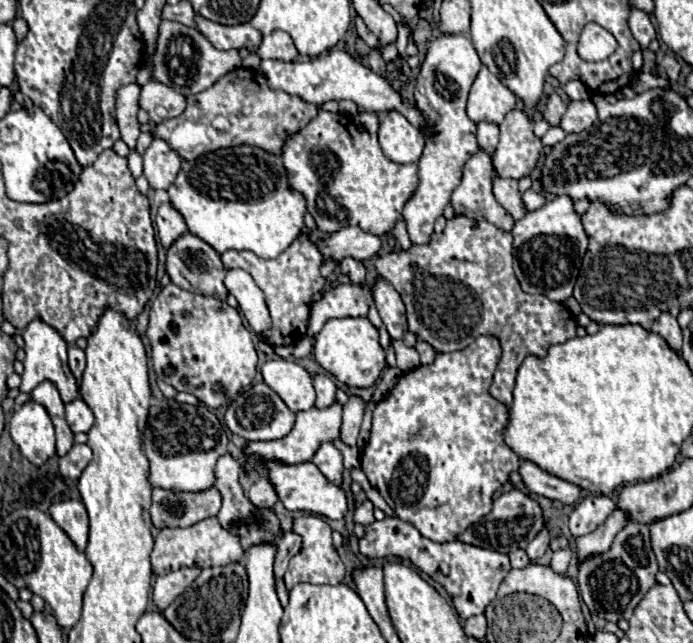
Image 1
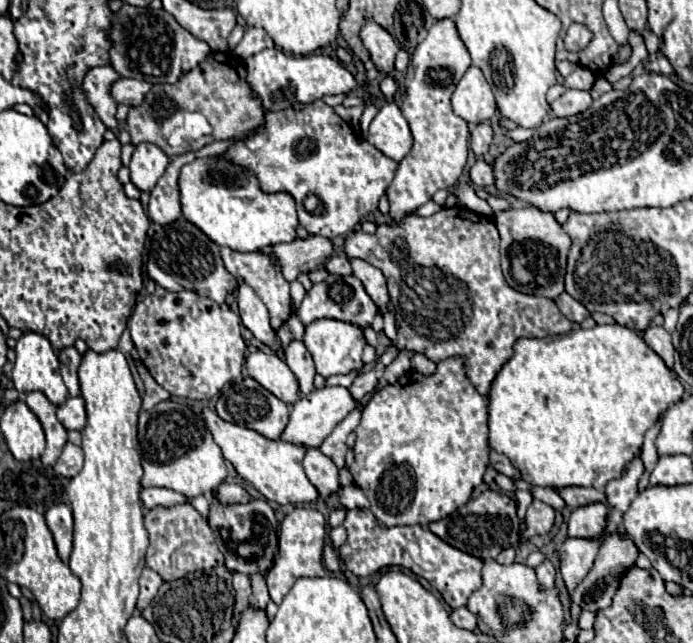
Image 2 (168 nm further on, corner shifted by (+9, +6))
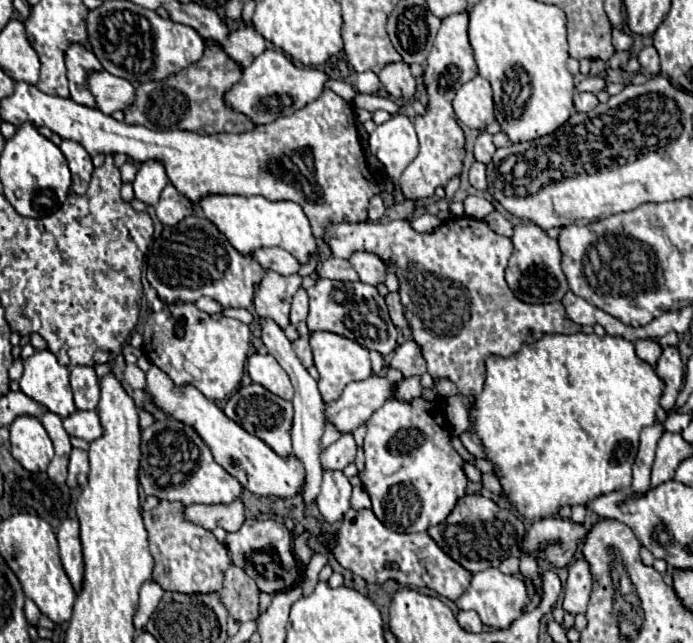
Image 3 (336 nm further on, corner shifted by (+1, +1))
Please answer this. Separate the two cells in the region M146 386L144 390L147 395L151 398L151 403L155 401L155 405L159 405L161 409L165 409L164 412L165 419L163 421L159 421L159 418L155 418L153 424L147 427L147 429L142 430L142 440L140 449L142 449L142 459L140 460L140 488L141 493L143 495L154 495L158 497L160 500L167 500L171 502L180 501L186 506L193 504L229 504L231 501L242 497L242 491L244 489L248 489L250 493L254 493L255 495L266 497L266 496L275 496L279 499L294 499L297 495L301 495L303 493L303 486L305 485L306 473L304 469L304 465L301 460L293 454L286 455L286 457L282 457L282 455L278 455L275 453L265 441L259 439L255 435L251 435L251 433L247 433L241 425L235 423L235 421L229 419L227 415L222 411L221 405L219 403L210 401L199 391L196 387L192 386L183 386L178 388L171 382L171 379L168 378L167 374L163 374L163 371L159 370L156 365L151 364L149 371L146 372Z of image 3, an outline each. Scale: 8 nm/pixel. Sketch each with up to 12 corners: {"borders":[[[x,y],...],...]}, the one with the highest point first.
{"borders":[[[151,364],[144,390],[199,432],[215,461],[258,496],[294,499],[306,473]],[[190,425],[142,430],[143,495],[229,504],[243,486]]]}

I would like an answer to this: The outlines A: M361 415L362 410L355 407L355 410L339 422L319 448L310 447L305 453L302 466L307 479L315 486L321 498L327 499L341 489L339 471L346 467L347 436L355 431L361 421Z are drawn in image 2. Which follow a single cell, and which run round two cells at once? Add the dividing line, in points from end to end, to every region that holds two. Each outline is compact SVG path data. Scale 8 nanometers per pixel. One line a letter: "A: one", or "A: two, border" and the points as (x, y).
A: two, border (319, 448), (324, 455), (340, 468)

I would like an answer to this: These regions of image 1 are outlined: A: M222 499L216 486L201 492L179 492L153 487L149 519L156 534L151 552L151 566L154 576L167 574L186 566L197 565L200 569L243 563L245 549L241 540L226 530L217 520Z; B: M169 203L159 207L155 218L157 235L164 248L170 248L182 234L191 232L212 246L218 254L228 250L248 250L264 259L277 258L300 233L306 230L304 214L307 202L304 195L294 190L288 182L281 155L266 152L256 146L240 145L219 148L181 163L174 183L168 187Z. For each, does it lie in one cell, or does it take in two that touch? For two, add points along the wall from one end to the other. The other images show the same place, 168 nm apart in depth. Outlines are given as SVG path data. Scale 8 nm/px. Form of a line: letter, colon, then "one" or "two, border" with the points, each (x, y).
A: two, border (216, 516), (205, 517), (188, 527), (164, 527), (156, 532)
B: two, border (168, 203), (185, 221), (186, 227), (189, 230)

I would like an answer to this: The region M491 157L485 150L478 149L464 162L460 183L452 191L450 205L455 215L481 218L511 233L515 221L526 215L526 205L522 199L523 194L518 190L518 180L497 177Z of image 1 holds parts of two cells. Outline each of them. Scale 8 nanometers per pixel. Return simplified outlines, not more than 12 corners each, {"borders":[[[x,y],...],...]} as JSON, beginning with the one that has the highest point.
{"borders":[[[478,149],[452,191],[455,215],[511,233],[515,221],[494,197],[497,174]],[[496,177],[493,193],[514,221],[527,213],[518,180]]]}

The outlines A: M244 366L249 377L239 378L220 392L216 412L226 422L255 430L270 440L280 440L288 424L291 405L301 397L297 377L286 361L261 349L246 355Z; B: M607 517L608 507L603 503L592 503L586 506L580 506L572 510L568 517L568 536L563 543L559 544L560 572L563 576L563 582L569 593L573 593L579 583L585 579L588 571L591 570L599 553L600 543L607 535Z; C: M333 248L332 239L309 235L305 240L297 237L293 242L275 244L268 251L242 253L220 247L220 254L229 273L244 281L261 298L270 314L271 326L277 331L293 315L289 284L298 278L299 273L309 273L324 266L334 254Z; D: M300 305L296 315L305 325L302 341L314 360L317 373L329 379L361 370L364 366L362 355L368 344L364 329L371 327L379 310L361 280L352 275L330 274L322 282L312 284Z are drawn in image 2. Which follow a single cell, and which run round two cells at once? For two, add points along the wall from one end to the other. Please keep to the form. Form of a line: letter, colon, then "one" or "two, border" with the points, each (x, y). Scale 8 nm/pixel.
A: two, border (249, 377), (252, 377), (290, 406)
B: two, border (569, 537), (586, 538), (602, 539)
C: two, border (269, 251), (274, 258), (274, 263), (278, 270), (289, 283)
D: two, border (305, 327), (314, 319), (332, 318), (354, 323), (363, 329)

